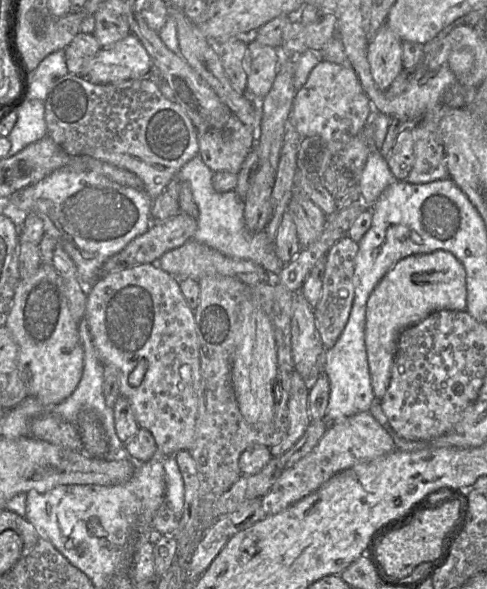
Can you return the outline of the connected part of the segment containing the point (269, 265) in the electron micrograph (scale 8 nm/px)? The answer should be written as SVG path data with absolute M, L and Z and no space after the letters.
M198 154L187 162L175 176L180 182L189 184L193 200L198 208L197 229L192 239L225 256L251 260L262 266L272 276L277 276L285 263L277 257L273 239L269 238L264 231L253 233L248 230L244 220L244 199L234 190L216 192L212 186L213 175L214 172L206 166Z

